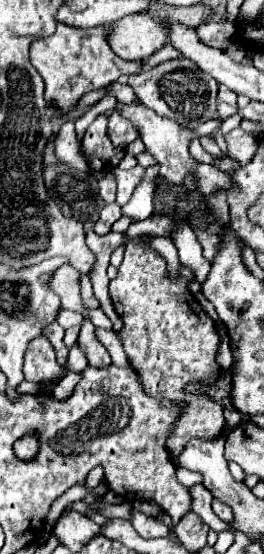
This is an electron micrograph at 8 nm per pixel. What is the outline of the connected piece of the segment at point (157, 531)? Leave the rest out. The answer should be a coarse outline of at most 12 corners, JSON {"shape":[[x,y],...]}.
{"shape":[[132,510],[132,526],[142,538],[168,538],[162,522]]}

